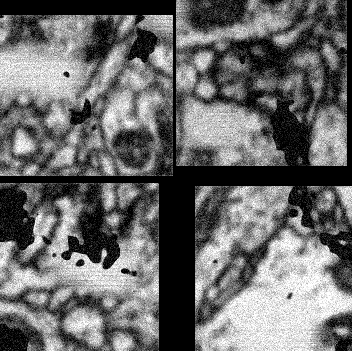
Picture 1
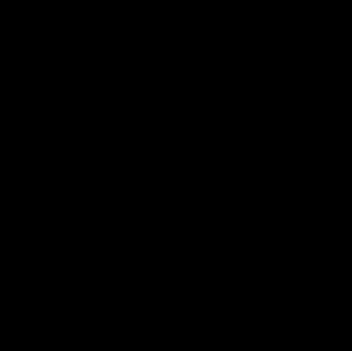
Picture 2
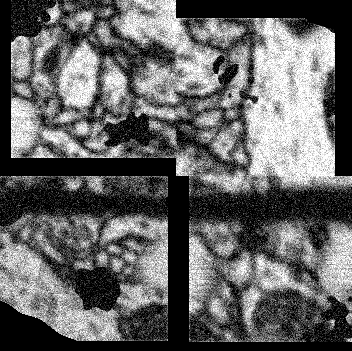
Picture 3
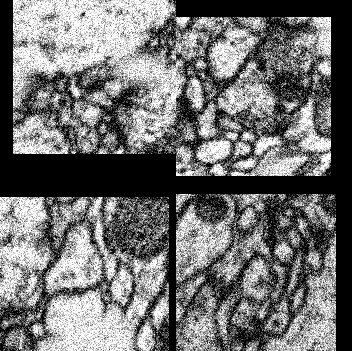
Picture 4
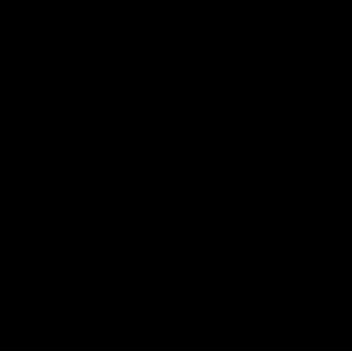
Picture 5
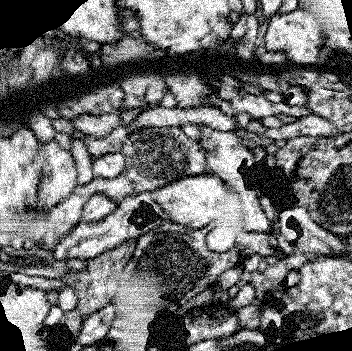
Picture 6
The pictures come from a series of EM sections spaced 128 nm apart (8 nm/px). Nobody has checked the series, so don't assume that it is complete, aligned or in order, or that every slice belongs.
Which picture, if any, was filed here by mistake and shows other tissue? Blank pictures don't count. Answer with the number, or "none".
none

